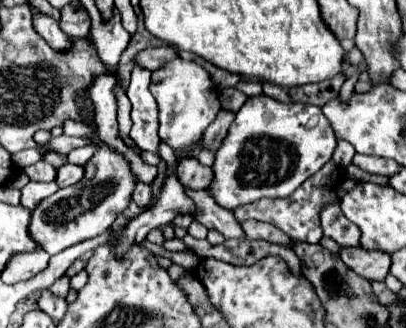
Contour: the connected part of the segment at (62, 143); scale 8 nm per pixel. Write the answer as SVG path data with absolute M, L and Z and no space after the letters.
M63 134L59 137L53 137L51 141L44 144L43 147L48 152L57 152L67 155L71 150L86 145L89 145L89 142L83 138L70 137Z

